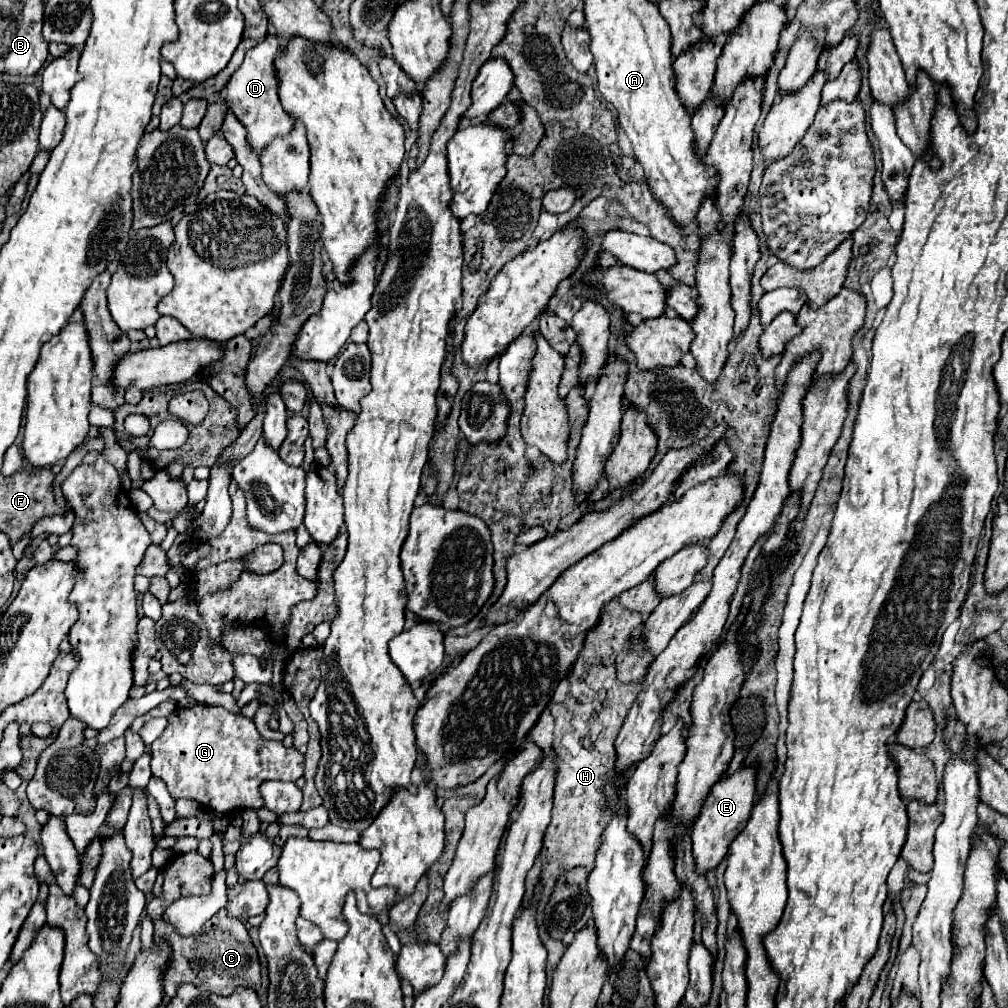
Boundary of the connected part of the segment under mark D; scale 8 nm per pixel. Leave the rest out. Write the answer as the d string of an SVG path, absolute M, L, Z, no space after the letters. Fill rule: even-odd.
M272 34L266 36L264 42L260 42L258 46L246 52L242 66L236 70L236 74L230 78L226 86L226 104L236 114L236 118L246 126L250 146L256 152L260 152L276 136L286 136L294 126L294 120L290 118L288 112L284 112L278 100L278 78L276 78L274 60L276 56L282 54L282 50L284 48L276 36Z

